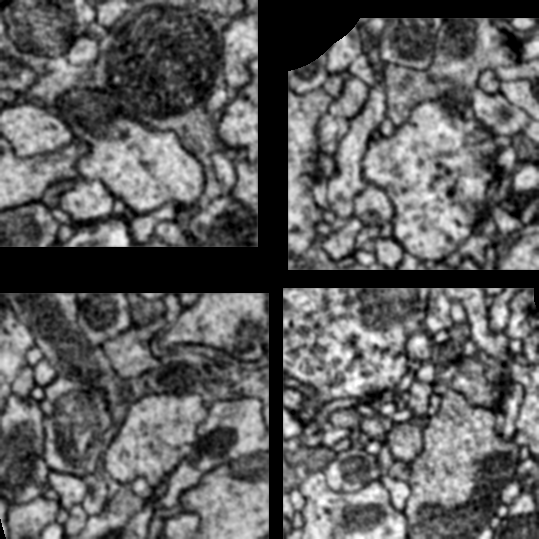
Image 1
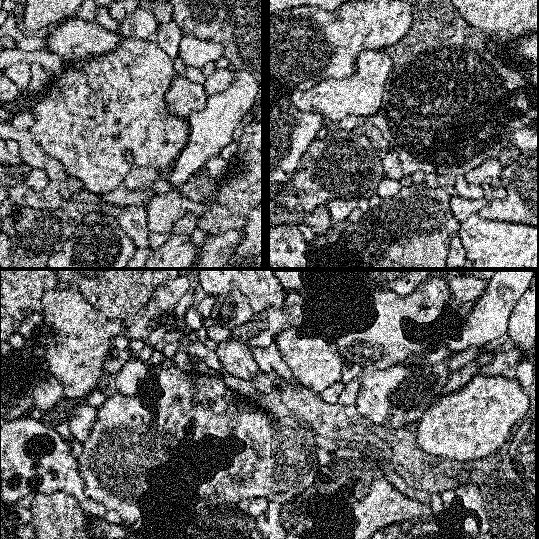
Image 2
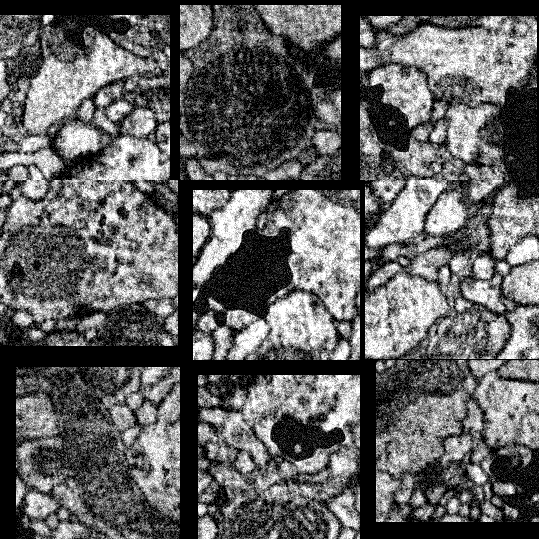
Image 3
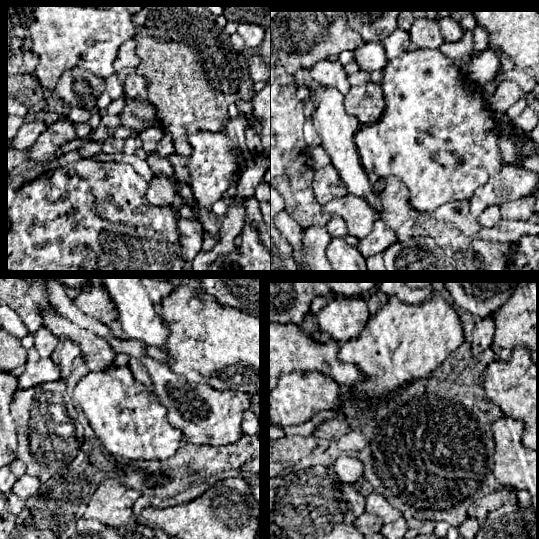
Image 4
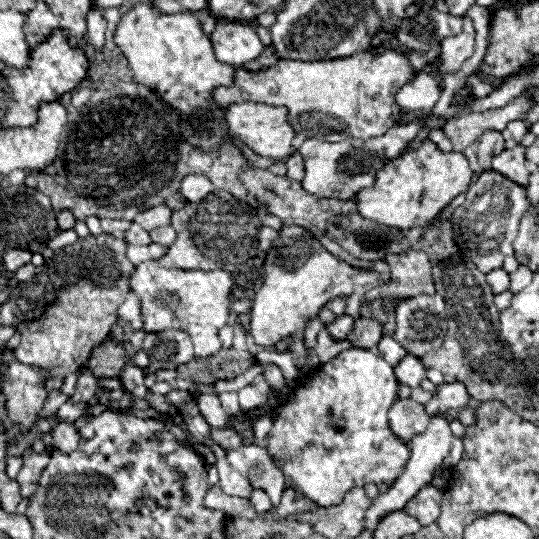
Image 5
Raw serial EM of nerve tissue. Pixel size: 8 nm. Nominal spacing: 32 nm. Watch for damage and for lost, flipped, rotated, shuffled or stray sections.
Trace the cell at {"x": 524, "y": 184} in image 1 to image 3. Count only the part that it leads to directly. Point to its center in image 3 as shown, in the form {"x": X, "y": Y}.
{"x": 18, "y": 176}

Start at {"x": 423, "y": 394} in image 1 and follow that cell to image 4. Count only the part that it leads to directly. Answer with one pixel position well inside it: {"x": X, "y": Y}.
{"x": 149, "y": 136}

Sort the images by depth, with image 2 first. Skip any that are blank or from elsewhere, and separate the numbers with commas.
2, 3, 4, 5, 1

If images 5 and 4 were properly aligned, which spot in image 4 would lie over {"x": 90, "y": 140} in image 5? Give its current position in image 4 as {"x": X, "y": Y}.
{"x": 463, "y": 446}

